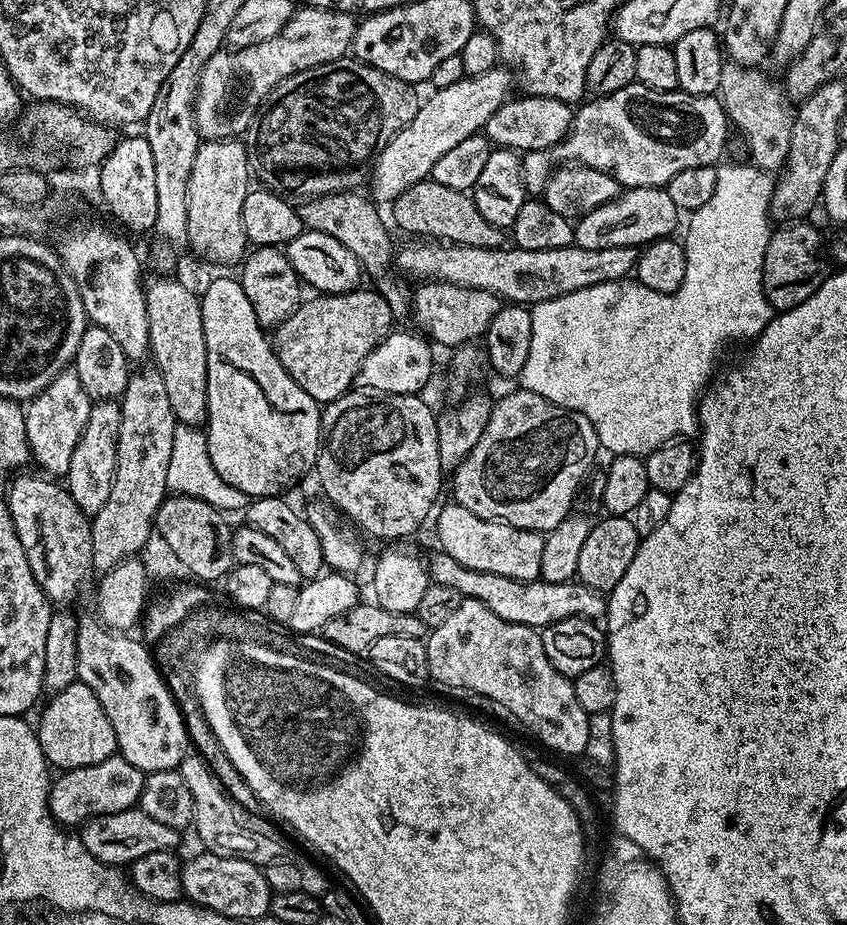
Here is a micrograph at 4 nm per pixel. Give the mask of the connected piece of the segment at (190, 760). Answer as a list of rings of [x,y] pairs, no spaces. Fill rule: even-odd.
[[[185,756],[178,771],[182,774],[182,782],[190,786],[190,794],[194,798],[194,833],[207,851],[222,858],[238,858],[261,866],[285,859],[287,852],[284,851],[288,844],[283,834],[275,828],[277,825],[271,819],[263,820],[263,815],[247,812],[233,802],[201,756]]]

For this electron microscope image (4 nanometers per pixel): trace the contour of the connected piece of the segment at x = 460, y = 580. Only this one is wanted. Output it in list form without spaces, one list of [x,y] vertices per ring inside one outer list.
[[[442,550],[437,551],[437,556],[432,561],[430,559],[427,561],[426,567],[435,583],[458,590],[458,594],[462,598],[482,602],[482,606],[494,610],[494,614],[498,614],[498,618],[506,618],[506,622],[530,626],[537,630],[543,630],[549,624],[562,622],[562,618],[571,616],[582,616],[585,620],[596,622],[606,612],[605,597],[579,582],[555,584],[539,578],[515,580],[506,578],[502,574],[470,570],[470,566],[462,566],[462,562],[454,562],[454,558],[450,558],[450,554],[446,554]]]

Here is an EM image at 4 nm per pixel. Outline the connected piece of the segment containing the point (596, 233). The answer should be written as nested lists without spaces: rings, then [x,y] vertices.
[[[667,187],[624,188],[612,201],[598,206],[575,221],[574,244],[582,250],[606,250],[606,246],[636,248],[671,237],[680,219],[682,213],[674,206],[674,202],[670,202]]]

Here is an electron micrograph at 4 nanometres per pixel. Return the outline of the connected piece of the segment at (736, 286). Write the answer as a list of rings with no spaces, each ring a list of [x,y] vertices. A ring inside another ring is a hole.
[[[743,162],[744,164],[724,164],[721,163],[719,167],[716,168],[716,173],[718,174],[718,186],[714,186],[714,195],[706,201],[703,206],[698,206],[698,210],[691,213],[687,217],[688,220],[688,233],[682,236],[682,243],[684,245],[684,253],[686,254],[686,278],[682,278],[682,286],[678,286],[678,290],[674,290],[670,294],[658,294],[658,290],[650,290],[646,286],[642,286],[639,280],[635,278],[625,278],[623,280],[615,280],[614,282],[602,282],[598,286],[586,286],[586,290],[574,290],[570,294],[562,294],[558,298],[550,298],[546,302],[538,302],[537,304],[531,305],[530,311],[532,314],[532,333],[530,334],[530,355],[526,357],[526,366],[522,366],[518,377],[519,387],[526,392],[533,392],[538,394],[542,398],[546,398],[550,402],[554,402],[558,406],[562,406],[566,410],[571,412],[577,412],[582,414],[589,422],[594,426],[594,430],[598,434],[598,442],[600,443],[601,449],[612,456],[639,456],[641,458],[646,458],[654,450],[658,450],[662,445],[669,442],[675,441],[677,438],[686,438],[682,436],[692,436],[695,437],[698,432],[698,401],[702,393],[707,389],[710,381],[713,379],[714,373],[712,371],[716,368],[716,355],[724,348],[724,343],[727,340],[745,340],[745,342],[751,342],[756,339],[756,337],[762,334],[762,330],[767,324],[772,321],[774,315],[774,309],[771,302],[766,298],[764,293],[764,283],[762,282],[762,266],[764,265],[764,255],[766,254],[766,246],[768,245],[768,238],[770,235],[770,217],[768,215],[768,207],[772,201],[772,190],[774,187],[774,180],[769,173],[764,172],[761,168],[756,167],[755,164],[751,162]]]

